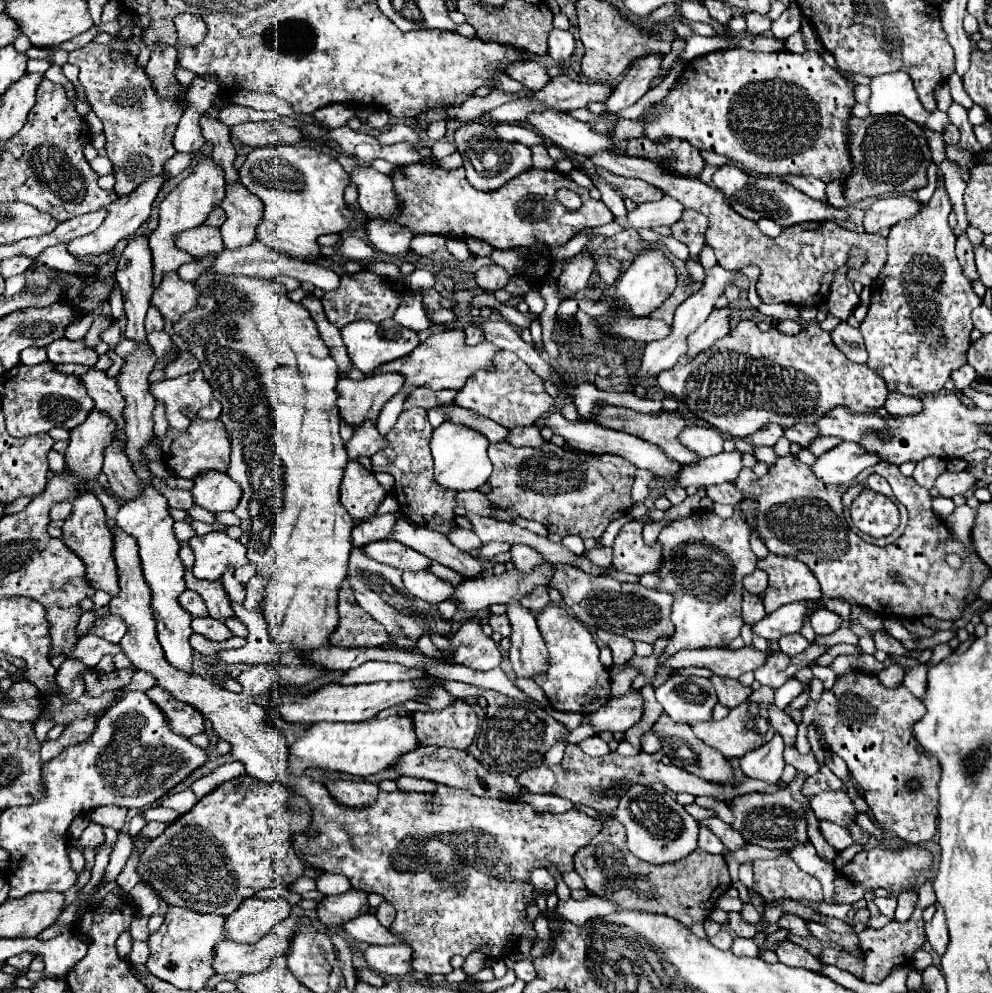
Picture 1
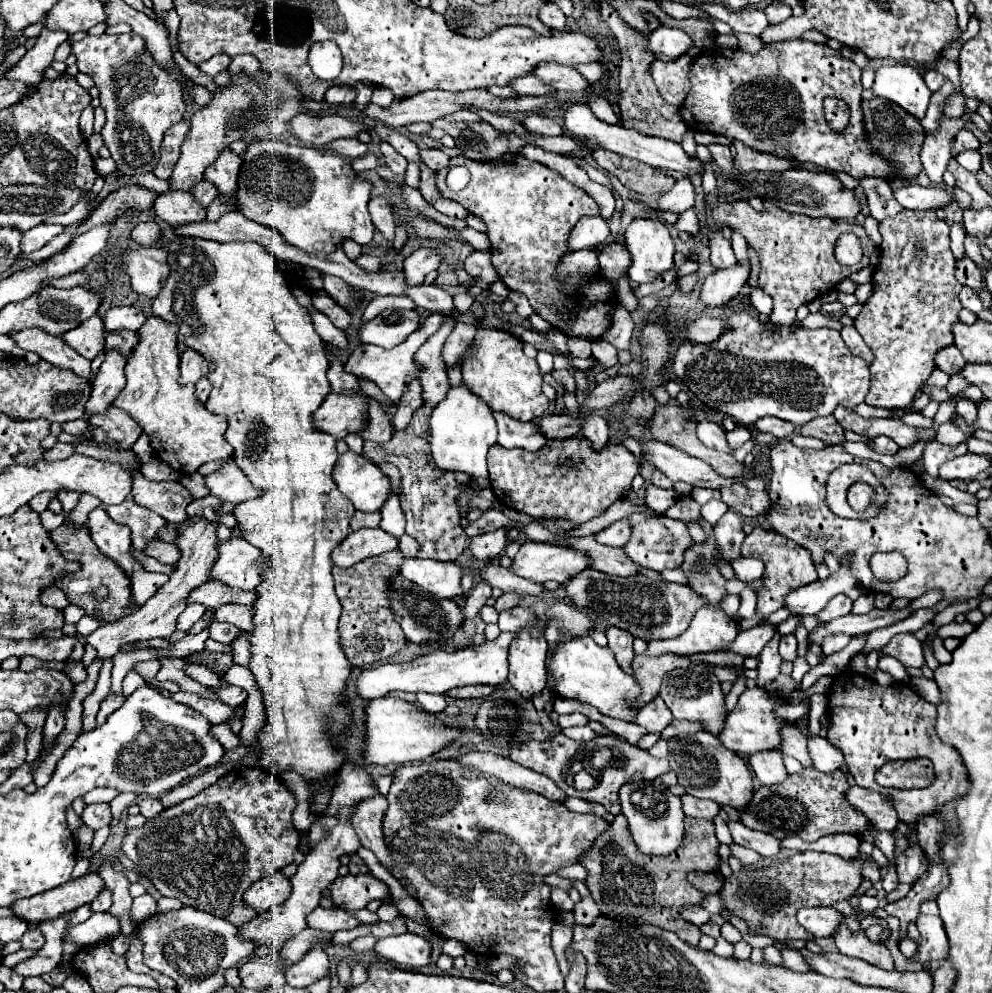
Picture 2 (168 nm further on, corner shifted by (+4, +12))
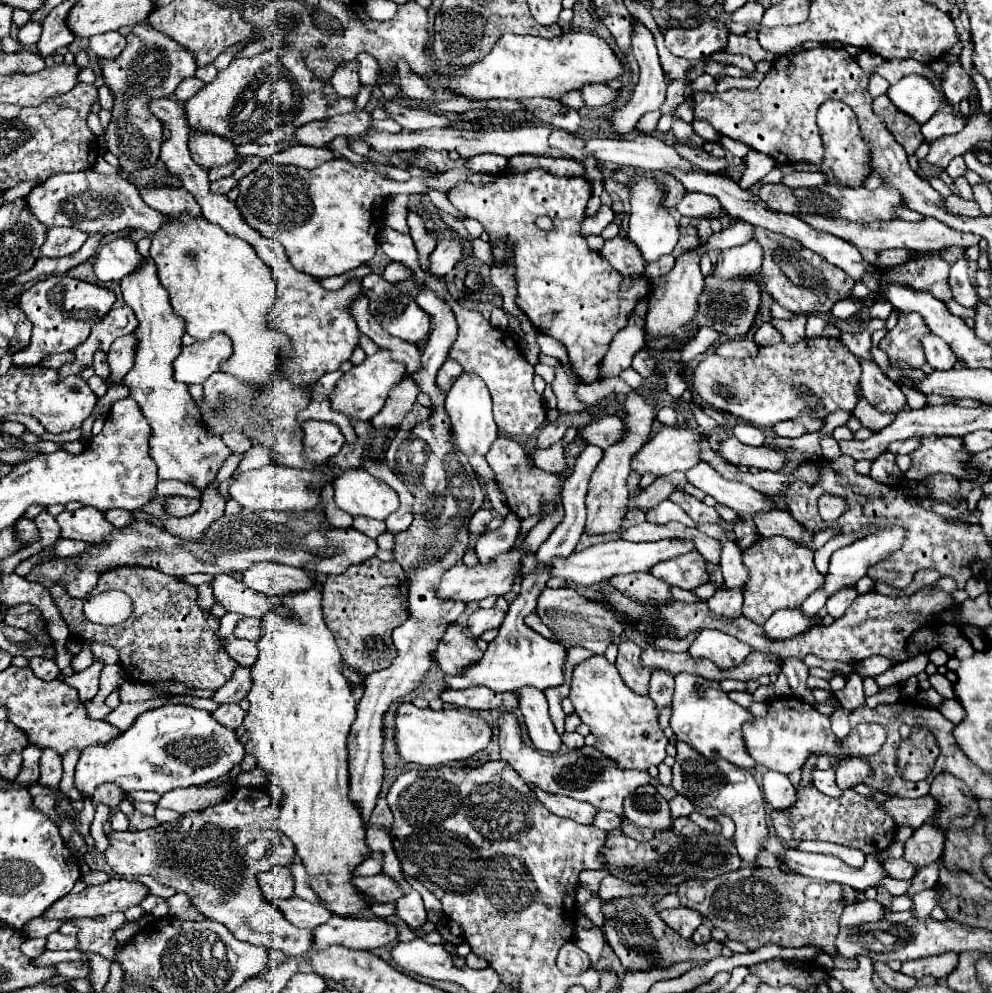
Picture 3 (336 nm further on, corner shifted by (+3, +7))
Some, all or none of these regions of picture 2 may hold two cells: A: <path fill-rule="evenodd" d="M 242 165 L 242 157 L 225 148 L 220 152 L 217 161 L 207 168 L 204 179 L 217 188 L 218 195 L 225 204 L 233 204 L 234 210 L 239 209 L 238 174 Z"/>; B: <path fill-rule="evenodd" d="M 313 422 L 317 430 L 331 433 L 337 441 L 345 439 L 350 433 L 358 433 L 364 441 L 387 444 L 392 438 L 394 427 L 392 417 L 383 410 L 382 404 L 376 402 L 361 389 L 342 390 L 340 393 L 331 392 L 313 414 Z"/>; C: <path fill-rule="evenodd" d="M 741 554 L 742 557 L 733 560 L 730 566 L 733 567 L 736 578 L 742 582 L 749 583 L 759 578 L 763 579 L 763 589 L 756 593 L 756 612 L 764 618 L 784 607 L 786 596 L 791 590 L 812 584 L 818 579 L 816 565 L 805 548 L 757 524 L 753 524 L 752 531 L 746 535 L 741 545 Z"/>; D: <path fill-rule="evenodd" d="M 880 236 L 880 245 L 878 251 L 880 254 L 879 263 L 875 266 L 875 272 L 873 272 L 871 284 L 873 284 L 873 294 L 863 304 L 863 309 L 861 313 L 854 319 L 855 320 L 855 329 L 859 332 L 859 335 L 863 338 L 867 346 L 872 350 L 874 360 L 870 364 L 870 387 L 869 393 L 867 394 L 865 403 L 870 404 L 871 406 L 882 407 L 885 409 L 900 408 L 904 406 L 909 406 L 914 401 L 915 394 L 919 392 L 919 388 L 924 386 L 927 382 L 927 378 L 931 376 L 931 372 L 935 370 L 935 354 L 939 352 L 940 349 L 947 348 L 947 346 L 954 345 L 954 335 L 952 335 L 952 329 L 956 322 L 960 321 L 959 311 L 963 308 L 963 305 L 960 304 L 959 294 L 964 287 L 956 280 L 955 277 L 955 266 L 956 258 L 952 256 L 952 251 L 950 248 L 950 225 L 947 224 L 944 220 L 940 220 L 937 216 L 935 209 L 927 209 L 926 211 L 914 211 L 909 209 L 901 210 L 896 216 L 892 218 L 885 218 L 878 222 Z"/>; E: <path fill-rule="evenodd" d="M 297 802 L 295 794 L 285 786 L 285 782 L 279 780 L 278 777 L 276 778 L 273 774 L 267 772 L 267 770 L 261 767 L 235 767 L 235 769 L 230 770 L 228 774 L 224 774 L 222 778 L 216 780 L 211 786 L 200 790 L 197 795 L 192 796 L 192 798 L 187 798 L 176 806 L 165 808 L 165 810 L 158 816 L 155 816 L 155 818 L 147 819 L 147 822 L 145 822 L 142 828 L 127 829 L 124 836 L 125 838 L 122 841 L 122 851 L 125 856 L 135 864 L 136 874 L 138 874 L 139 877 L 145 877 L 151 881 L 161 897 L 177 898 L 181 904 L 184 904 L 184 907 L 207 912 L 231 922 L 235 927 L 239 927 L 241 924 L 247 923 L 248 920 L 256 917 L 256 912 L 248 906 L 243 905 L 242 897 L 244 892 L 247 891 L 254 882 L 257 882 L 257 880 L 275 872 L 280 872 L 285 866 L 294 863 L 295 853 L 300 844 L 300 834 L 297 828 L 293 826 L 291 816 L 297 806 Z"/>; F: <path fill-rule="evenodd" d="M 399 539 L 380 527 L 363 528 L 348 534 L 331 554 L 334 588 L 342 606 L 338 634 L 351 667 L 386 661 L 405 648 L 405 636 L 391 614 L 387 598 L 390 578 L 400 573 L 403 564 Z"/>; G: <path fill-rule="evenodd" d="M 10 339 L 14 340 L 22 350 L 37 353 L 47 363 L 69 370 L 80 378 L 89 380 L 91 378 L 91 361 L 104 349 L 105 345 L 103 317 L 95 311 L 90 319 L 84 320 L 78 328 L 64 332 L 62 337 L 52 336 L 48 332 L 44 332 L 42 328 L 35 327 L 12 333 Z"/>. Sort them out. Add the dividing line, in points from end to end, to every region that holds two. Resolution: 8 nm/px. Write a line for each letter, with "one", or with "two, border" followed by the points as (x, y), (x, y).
A: one
B: two, border (373, 400), (369, 403), (367, 420), (364, 426), (357, 432)
C: two, border (742, 557), (758, 558), (764, 566), (762, 577)
D: one
E: one
F: two, border (398, 551), (384, 551), (361, 559), (347, 567), (334, 566)
G: two, border (62, 337), (69, 346), (90, 361)

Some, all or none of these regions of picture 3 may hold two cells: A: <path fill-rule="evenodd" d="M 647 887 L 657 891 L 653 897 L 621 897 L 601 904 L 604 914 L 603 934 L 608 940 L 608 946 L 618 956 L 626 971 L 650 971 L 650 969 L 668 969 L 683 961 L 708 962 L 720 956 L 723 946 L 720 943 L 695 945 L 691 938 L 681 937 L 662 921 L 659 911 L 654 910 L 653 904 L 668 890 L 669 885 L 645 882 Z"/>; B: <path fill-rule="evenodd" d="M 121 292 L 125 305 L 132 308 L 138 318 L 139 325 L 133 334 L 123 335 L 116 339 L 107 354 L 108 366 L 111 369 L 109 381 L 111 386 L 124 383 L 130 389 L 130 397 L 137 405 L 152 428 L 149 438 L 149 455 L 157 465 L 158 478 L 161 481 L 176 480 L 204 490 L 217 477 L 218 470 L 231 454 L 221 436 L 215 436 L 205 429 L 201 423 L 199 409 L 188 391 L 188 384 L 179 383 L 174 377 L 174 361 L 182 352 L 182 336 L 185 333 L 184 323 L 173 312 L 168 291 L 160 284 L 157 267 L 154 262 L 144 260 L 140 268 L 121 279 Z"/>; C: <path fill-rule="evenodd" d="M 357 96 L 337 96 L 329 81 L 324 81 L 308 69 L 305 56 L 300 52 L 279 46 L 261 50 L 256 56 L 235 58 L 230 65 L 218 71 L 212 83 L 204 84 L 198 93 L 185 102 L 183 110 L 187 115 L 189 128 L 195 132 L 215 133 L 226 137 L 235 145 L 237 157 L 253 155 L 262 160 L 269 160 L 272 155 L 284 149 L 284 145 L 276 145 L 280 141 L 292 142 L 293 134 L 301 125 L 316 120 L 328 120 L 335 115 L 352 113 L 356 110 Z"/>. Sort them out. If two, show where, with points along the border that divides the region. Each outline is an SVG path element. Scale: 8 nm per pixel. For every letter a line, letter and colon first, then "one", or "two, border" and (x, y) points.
A: one
B: two, border (132, 334), (136, 340), (133, 354), (134, 364), (122, 377), (121, 382)
C: two, border (275, 144), (246, 142), (235, 146)

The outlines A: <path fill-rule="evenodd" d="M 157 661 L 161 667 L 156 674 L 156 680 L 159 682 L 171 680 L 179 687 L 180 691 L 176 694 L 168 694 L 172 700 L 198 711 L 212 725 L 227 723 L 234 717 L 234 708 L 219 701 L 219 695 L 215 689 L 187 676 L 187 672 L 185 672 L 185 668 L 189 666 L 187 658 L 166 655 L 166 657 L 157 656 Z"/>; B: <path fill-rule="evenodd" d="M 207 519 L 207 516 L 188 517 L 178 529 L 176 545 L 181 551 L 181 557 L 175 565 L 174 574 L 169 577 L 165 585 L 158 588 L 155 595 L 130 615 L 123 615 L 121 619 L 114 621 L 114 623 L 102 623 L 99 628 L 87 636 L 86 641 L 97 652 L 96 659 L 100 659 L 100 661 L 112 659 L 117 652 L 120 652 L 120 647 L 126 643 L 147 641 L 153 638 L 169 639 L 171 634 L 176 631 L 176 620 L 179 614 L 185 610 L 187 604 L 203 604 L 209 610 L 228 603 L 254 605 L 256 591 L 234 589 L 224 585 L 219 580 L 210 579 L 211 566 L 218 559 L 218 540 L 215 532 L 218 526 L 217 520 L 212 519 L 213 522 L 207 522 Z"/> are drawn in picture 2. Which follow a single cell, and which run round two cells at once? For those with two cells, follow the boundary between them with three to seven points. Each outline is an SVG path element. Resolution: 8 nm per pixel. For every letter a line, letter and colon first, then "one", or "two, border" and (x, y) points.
A: two, border (180, 691), (189, 691), (205, 699), (218, 701)
B: two, border (210, 579), (201, 583), (187, 595), (185, 600), (187, 603)

